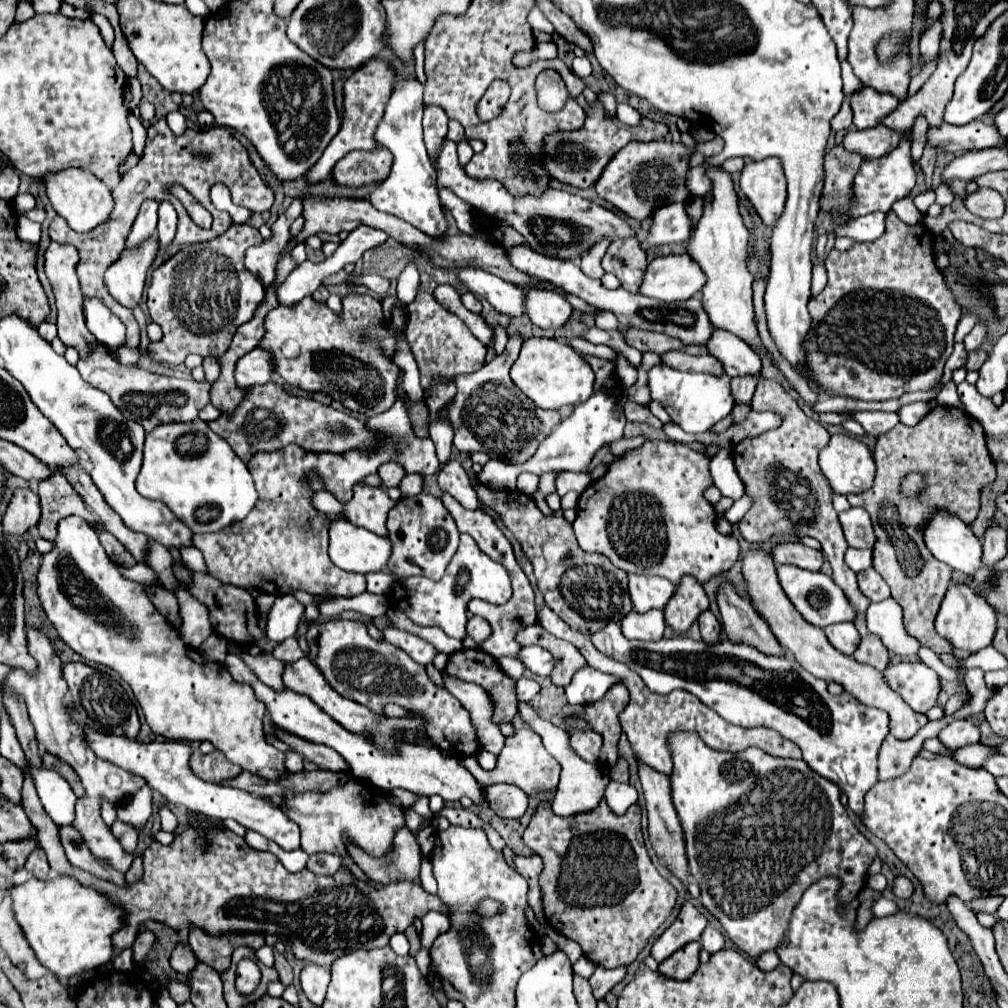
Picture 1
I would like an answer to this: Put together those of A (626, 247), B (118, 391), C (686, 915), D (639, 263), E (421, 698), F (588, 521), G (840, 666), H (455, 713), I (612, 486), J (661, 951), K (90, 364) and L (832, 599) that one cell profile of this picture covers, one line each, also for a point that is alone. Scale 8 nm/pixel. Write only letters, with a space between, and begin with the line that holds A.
A D
B K
C J
E H
F I
G
L

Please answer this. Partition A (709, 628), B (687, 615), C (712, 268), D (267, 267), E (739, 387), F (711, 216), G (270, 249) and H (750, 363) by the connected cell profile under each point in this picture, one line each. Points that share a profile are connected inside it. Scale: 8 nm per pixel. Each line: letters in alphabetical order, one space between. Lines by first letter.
A
B
C F
D G
E
H

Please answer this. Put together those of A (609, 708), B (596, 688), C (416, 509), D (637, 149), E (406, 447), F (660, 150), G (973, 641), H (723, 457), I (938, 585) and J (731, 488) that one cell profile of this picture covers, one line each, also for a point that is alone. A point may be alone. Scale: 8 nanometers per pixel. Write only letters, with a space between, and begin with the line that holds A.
A
B
C
D F
E
G
H J
I

